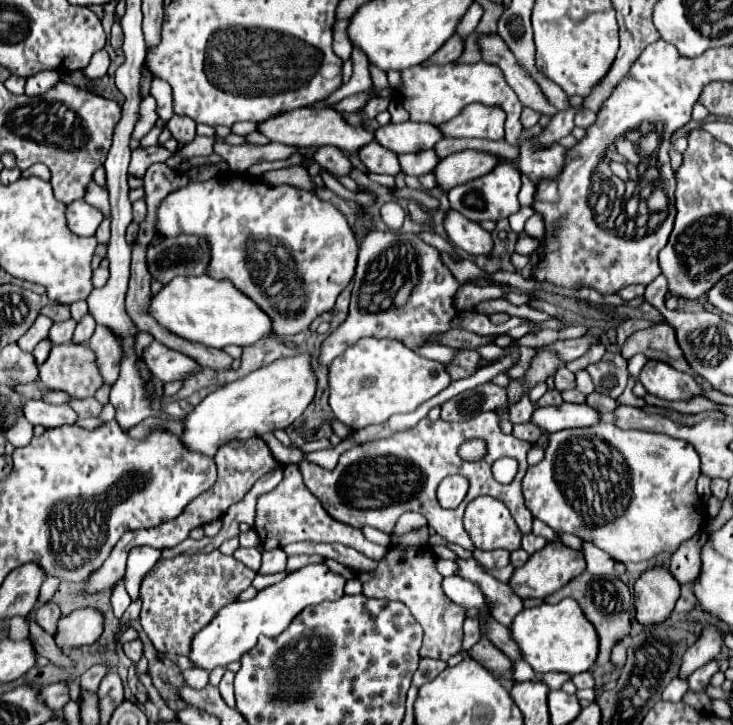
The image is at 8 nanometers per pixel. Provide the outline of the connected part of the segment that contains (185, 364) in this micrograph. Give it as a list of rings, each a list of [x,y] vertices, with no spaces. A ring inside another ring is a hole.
[[[153,340],[149,348],[143,350],[141,360],[147,364],[147,368],[163,382],[173,380],[185,380],[189,376],[195,376],[201,368],[197,368],[197,362],[189,356],[167,348],[165,344]]]

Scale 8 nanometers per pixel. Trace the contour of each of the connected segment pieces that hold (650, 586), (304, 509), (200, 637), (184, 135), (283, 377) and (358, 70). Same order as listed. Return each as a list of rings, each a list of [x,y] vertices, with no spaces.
[[[661,566],[645,570],[635,580],[635,608],[641,624],[657,624],[669,618],[679,598],[679,582]]]
[[[289,464],[285,468],[285,476],[283,476],[283,480],[277,488],[259,496],[255,530],[257,530],[265,550],[283,548],[285,544],[303,542],[303,540],[309,540],[309,542],[341,542],[345,546],[359,550],[361,554],[365,554],[373,560],[383,560],[387,550],[389,550],[387,546],[379,546],[379,544],[365,540],[365,536],[361,534],[359,528],[353,528],[353,526],[347,526],[343,522],[333,520],[327,514],[327,510],[323,508],[323,504],[305,488],[297,464]]]
[[[323,562],[307,564],[295,572],[289,572],[279,584],[257,592],[255,598],[223,606],[217,616],[193,638],[189,658],[203,670],[213,670],[215,666],[227,666],[229,662],[241,660],[241,656],[257,644],[259,636],[279,636],[303,608],[325,600],[339,600],[345,594],[343,586],[345,578],[331,572]]]
[[[173,116],[167,128],[179,144],[189,144],[195,138],[195,122],[189,120],[189,116]]]
[[[295,354],[279,358],[259,370],[253,370],[241,380],[225,384],[223,388],[211,392],[191,414],[183,418],[185,434],[181,436],[187,448],[215,456],[221,444],[229,440],[247,440],[273,432],[275,428],[291,426],[311,404],[317,390],[317,378],[311,368],[311,354]]]
[[[353,47],[351,54],[353,58],[353,76],[347,84],[343,84],[333,96],[329,96],[325,100],[327,106],[351,96],[351,94],[359,94],[359,92],[369,92],[371,90],[371,76],[369,76],[369,70],[367,70],[368,58],[367,56],[358,48]]]

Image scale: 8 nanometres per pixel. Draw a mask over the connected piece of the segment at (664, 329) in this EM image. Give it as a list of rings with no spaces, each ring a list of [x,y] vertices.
[[[659,322],[647,330],[639,330],[627,338],[627,342],[621,346],[621,356],[631,358],[635,354],[645,354],[649,360],[661,360],[671,364],[673,368],[687,372],[695,376],[693,368],[683,356],[683,350],[677,344],[675,330],[667,322]]]

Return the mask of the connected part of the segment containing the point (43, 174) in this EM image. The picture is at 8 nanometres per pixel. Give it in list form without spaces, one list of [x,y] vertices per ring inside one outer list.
[[[35,164],[35,166],[27,168],[27,170],[25,170],[21,176],[23,176],[23,178],[29,178],[29,176],[39,176],[41,180],[49,180],[51,172],[49,172],[49,168],[47,168],[45,164]]]

